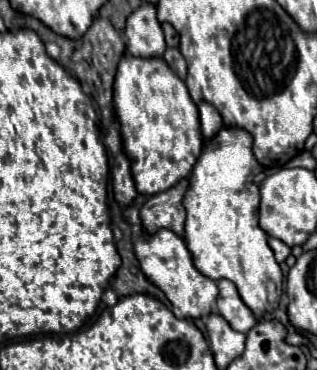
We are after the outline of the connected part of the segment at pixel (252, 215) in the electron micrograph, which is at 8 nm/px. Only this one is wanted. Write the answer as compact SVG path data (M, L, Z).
M225 127L209 143L205 143L205 149L193 169L191 187L185 193L185 201L183 201L187 209L185 243L199 271L213 281L219 279L233 281L243 303L253 311L257 319L261 319L265 313L271 313L279 305L283 293L283 273L279 263L273 257L271 247L267 245L267 233L259 227L259 187L253 183L253 177L261 173L263 167L253 157L251 145L253 139L247 131L225 129Z

